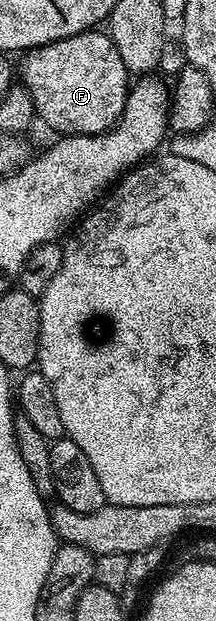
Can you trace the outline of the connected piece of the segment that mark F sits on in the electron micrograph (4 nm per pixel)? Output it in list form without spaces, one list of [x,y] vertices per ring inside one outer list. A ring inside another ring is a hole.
[[[96,28],[93,30],[82,30],[79,34],[74,34],[69,36],[65,40],[57,40],[56,42],[50,42],[44,46],[39,46],[35,50],[28,50],[22,55],[23,58],[17,62],[17,74],[21,77],[21,84],[24,88],[31,93],[31,99],[35,105],[35,112],[38,121],[44,122],[51,130],[56,130],[56,135],[66,136],[69,134],[105,134],[108,130],[111,130],[119,123],[119,117],[121,112],[125,108],[127,103],[127,91],[129,89],[129,75],[127,69],[125,68],[125,60],[121,60],[121,52],[117,52],[117,44],[113,44],[110,33],[104,32],[102,34],[102,29]]]

